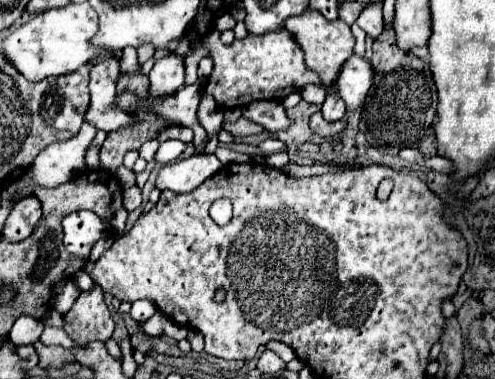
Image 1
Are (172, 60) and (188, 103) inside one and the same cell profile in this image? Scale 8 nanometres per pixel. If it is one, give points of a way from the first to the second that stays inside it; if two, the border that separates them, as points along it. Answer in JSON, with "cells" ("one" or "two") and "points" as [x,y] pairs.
{"cells":"two","points":[[156,98],[167,98],[171,95],[174,95],[181,87],[183,87],[183,85],[185,85]]}

